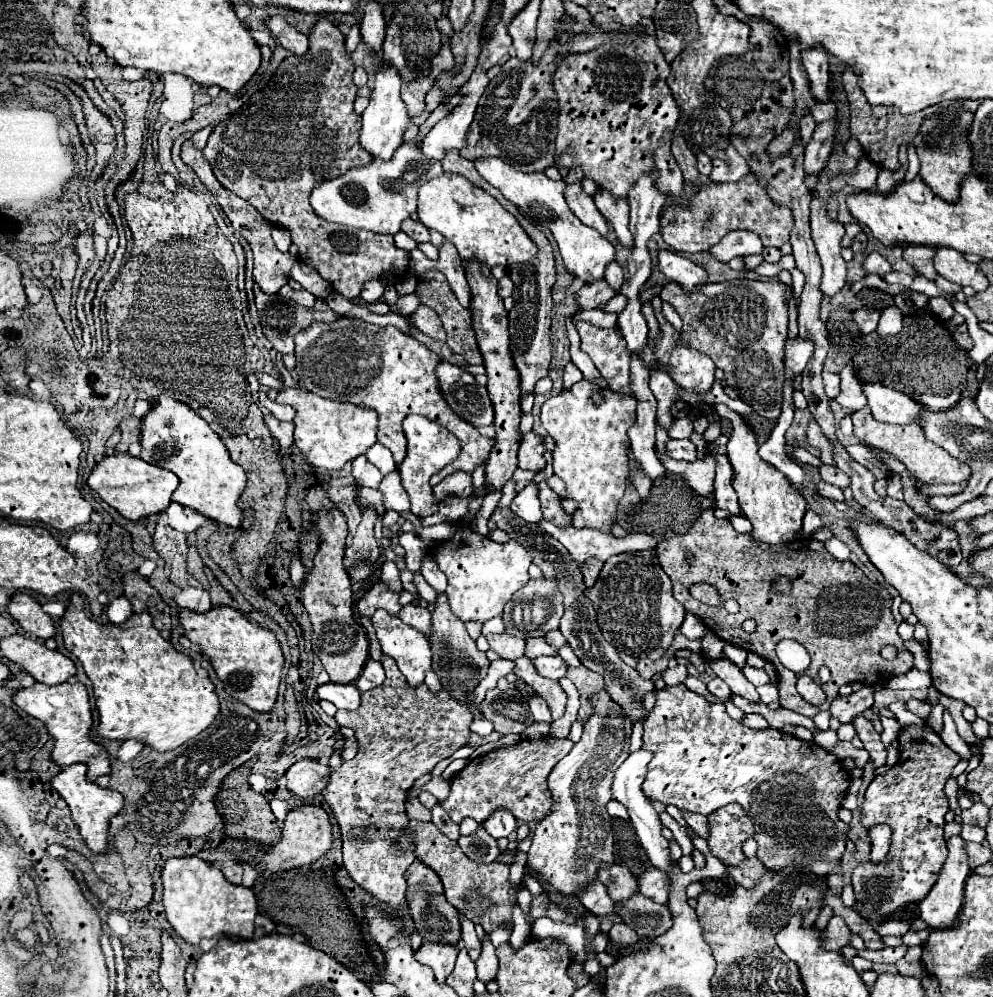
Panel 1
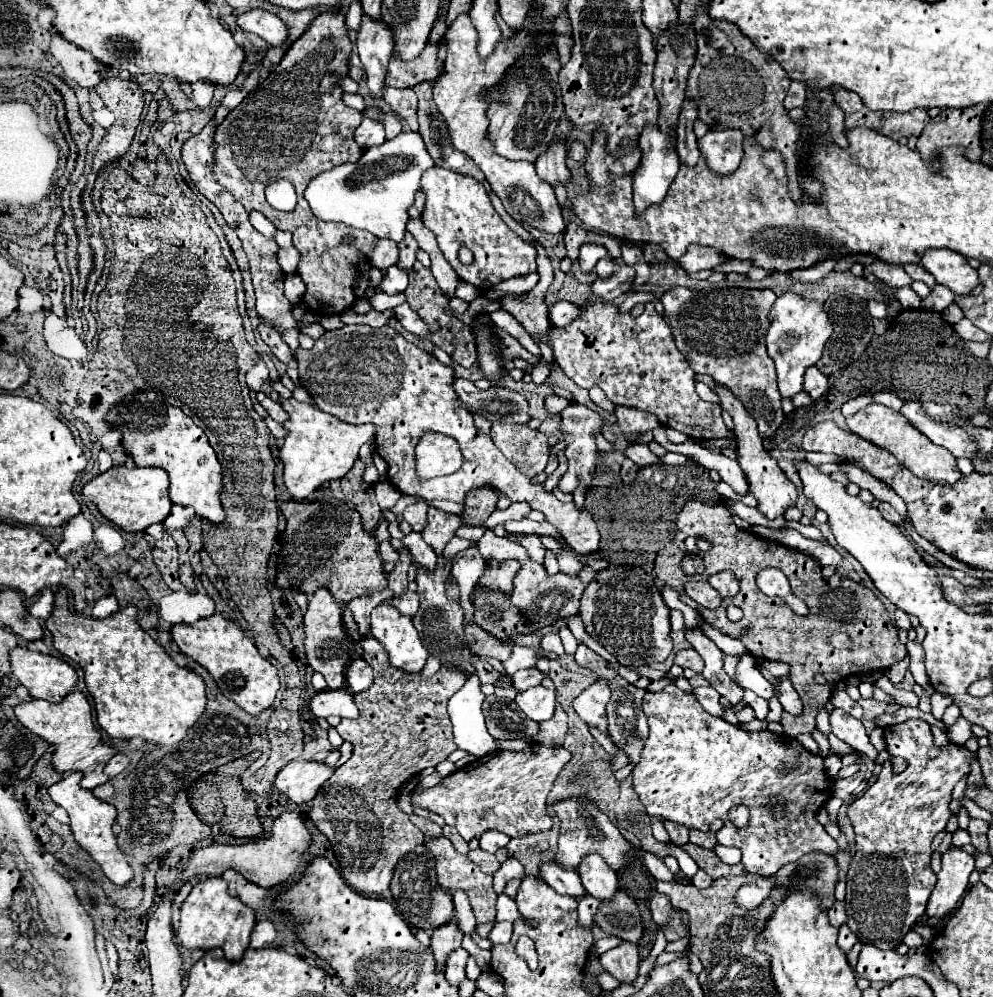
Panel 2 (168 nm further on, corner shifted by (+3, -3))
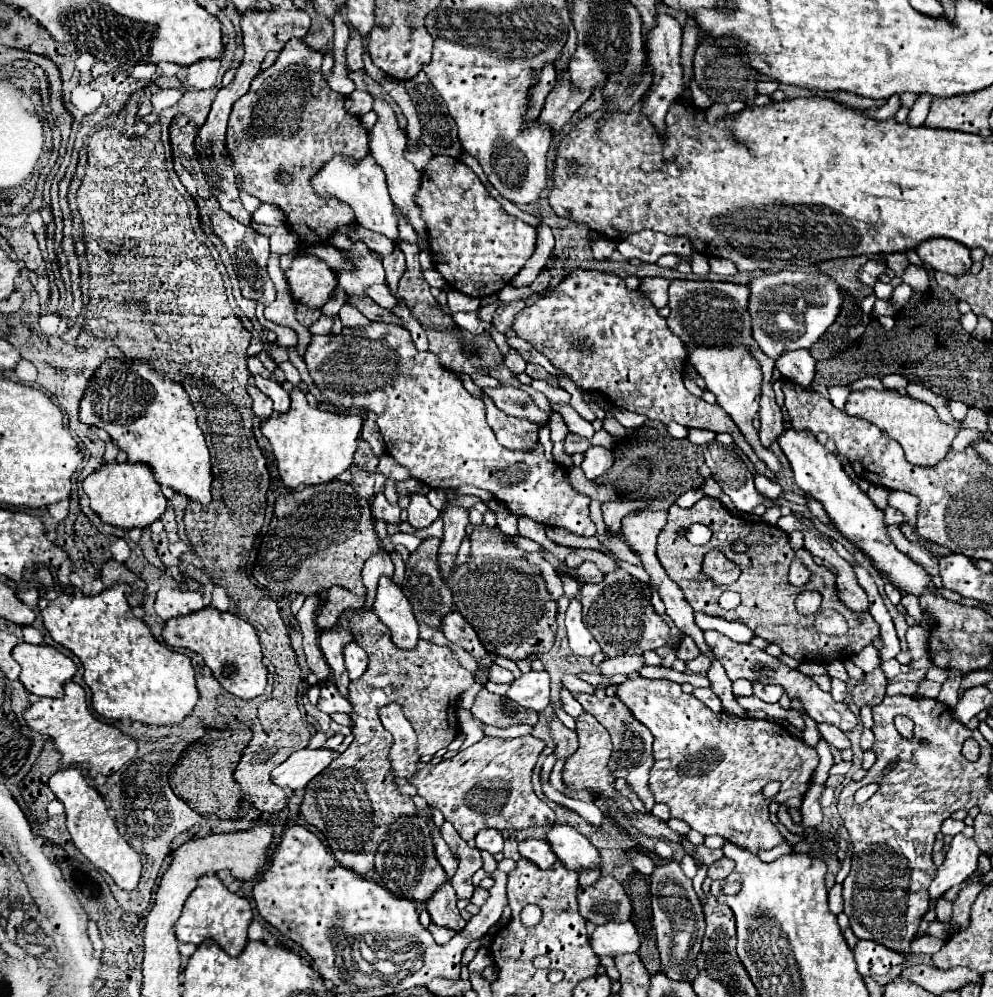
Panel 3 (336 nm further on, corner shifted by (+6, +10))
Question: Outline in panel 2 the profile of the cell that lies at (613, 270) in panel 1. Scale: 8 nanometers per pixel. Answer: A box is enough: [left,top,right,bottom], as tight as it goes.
[595,256,615,278]

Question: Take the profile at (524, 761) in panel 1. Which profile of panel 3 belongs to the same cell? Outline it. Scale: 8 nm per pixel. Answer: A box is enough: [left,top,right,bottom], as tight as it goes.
[410,735,554,841]

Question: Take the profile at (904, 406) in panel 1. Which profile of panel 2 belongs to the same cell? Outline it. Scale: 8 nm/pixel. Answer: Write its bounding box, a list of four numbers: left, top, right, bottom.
[899,402,973,458]

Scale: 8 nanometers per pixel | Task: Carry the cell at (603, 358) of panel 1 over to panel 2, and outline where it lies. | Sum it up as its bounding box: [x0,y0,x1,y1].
[549,302,731,440]

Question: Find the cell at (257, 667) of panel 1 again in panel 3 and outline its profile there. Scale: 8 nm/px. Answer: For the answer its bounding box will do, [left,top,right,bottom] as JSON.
[162,607,268,699]

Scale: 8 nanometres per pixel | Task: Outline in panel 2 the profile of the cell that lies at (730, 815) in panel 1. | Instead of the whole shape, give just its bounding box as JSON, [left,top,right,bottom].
[727,804,749,828]

